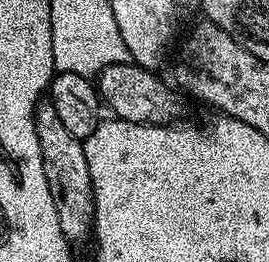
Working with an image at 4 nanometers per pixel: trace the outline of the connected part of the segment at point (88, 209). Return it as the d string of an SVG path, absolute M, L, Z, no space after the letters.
M49 103L39 104L34 110L34 126L40 139L44 179L48 179L48 187L52 191L52 199L56 203L56 219L60 219L62 233L71 243L89 238L94 227L94 188L83 138L70 134L64 128L64 123L60 123L60 115L56 115L56 107Z

